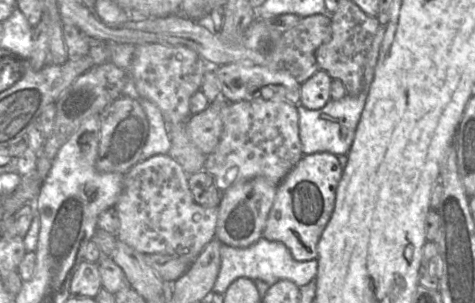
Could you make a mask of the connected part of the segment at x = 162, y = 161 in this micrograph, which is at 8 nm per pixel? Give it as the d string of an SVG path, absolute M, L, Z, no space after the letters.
M158 154L140 160L126 171L122 191L114 208L120 220L117 239L144 255L177 254L193 257L194 261L215 238L218 208L205 208L194 201L188 186L188 175L169 154Z

